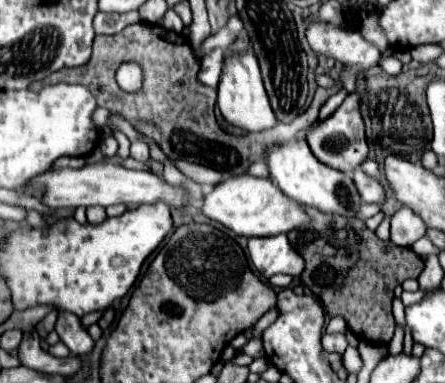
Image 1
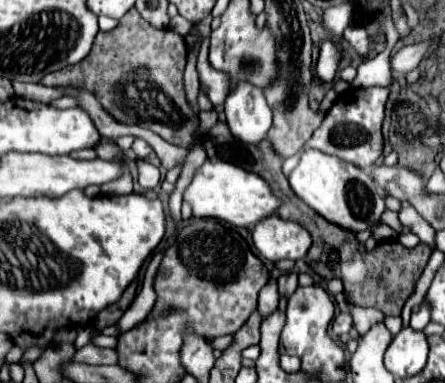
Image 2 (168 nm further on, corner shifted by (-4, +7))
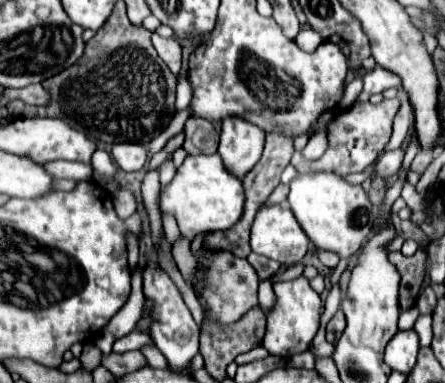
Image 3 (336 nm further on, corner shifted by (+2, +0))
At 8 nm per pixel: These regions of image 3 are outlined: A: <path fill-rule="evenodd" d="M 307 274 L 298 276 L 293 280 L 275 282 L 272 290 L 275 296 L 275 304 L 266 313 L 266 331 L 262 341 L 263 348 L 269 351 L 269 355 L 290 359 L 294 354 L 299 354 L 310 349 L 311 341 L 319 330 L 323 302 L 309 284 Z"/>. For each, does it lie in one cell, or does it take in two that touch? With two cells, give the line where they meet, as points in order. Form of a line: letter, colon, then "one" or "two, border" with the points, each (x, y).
A: one

